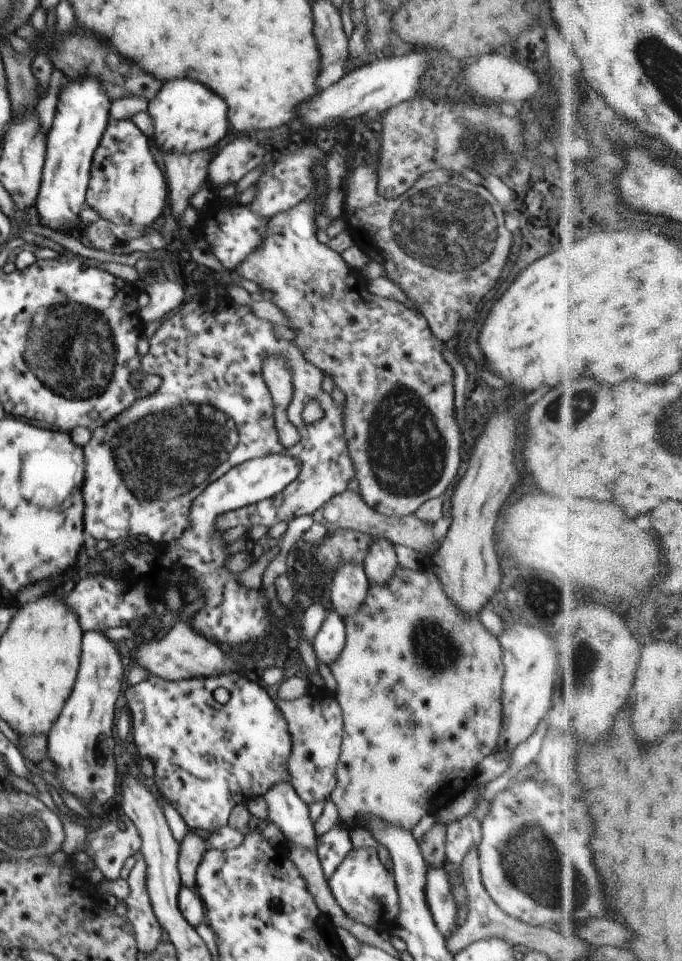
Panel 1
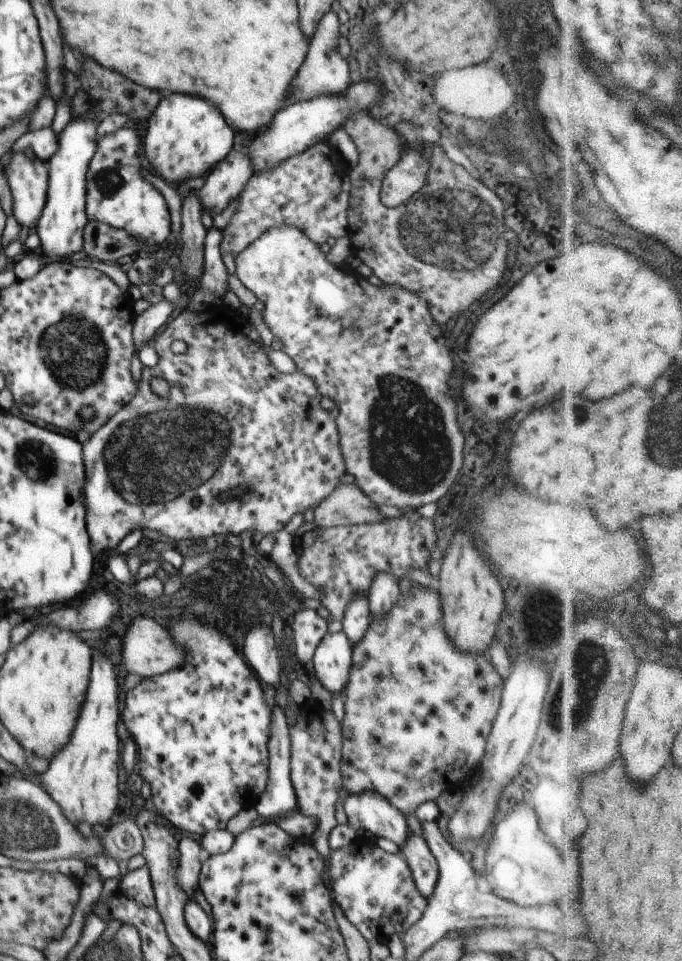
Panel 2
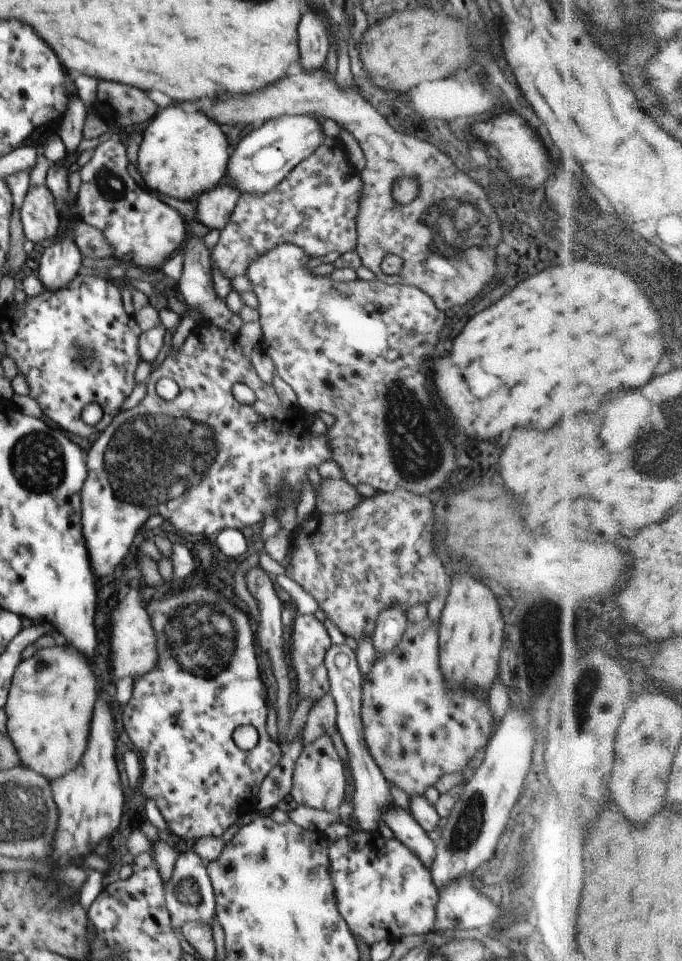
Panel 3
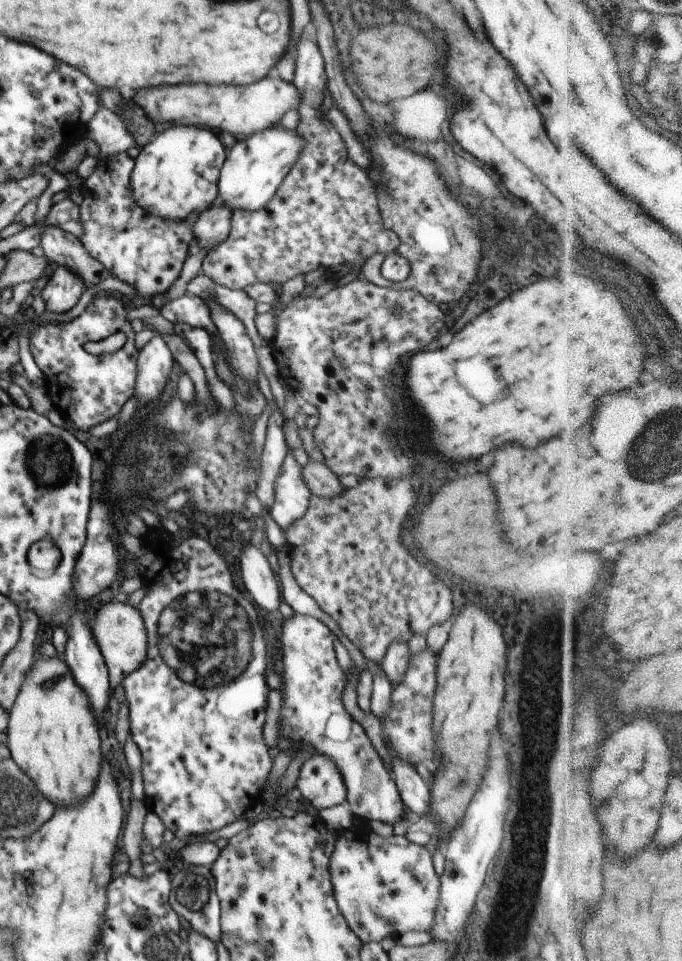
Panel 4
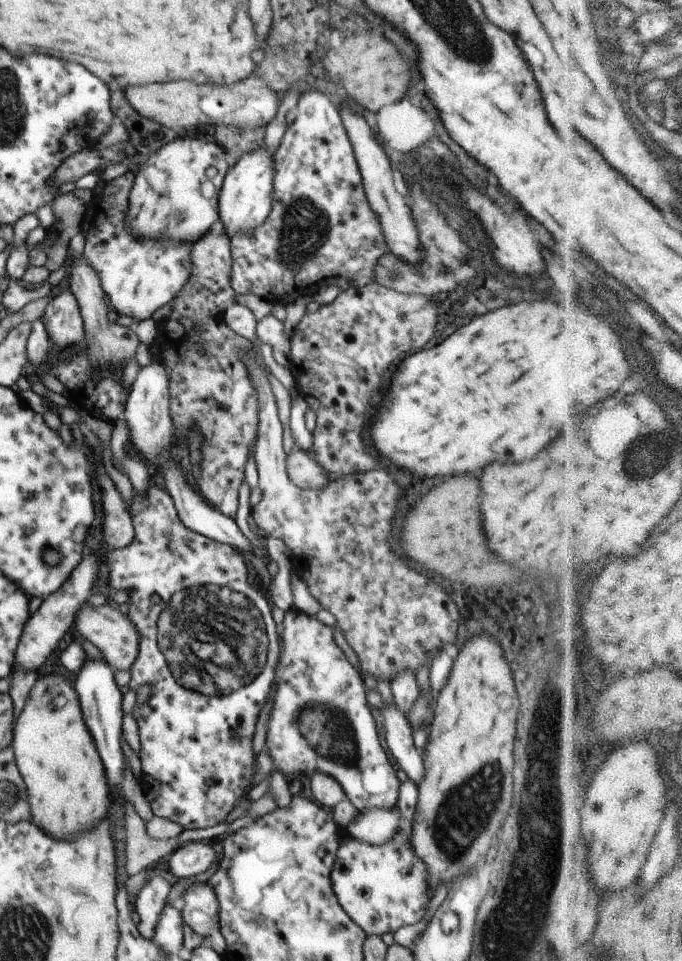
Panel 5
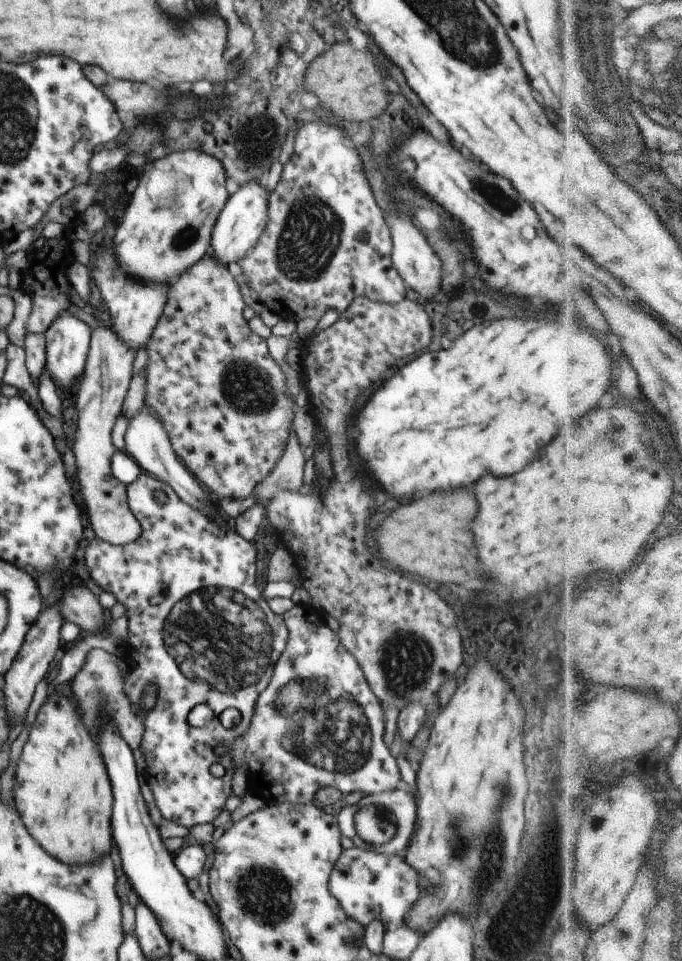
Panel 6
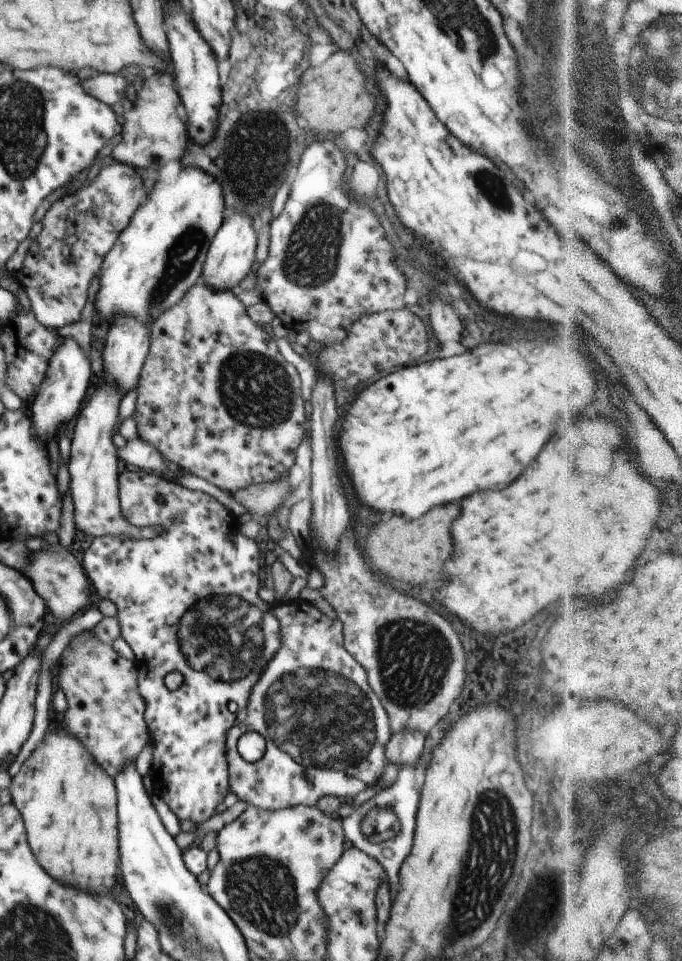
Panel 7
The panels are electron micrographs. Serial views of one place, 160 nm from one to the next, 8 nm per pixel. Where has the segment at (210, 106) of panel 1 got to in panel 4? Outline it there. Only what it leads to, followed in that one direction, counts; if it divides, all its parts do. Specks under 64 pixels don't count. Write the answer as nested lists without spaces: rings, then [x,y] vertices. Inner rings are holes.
[[[173,125],[154,136],[134,161],[131,172],[132,196],[143,211],[160,219],[188,221],[188,216],[198,210],[205,211],[218,201],[217,180],[225,163],[229,148],[223,137],[208,128],[190,125]],[[198,180],[208,182],[208,191],[201,191]]]

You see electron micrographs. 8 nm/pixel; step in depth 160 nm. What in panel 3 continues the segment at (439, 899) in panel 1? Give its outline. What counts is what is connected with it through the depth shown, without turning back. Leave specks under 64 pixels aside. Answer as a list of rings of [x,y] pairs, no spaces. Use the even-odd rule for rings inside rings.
[[[394,805],[390,810],[382,812],[382,820],[390,827],[394,838],[410,848],[410,852],[414,852],[420,862],[431,870],[436,856],[436,839],[422,829],[412,814]]]

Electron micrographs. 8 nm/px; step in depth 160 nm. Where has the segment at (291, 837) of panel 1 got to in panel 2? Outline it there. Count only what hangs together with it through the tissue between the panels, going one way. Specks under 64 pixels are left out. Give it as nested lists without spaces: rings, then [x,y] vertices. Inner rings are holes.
[[[275,703],[271,710],[271,721],[269,730],[269,777],[267,778],[266,788],[262,796],[259,797],[258,804],[255,806],[258,814],[264,818],[280,818],[288,816],[289,812],[298,812],[298,800],[295,794],[295,787],[291,781],[291,736],[289,731],[288,714],[278,704]]]

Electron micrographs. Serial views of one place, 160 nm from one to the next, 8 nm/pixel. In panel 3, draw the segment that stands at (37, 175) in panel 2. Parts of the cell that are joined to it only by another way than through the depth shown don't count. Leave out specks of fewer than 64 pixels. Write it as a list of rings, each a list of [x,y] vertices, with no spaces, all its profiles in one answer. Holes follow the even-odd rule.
[[[29,186],[19,210],[25,239],[37,244],[58,234],[58,206],[46,186]]]

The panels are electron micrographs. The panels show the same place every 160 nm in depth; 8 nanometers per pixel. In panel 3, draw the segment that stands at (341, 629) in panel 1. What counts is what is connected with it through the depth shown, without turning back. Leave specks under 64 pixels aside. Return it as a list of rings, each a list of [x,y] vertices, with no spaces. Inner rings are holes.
[[[331,644],[326,650],[324,658],[324,668],[330,680],[330,690],[336,709],[338,710],[338,718],[336,718],[336,727],[340,732],[343,744],[348,753],[351,773],[354,778],[354,791],[352,804],[354,804],[354,818],[349,823],[354,827],[356,834],[360,831],[374,831],[378,829],[378,824],[382,821],[382,812],[390,810],[393,804],[393,797],[390,793],[389,784],[384,780],[380,768],[376,766],[366,740],[364,740],[364,730],[362,730],[362,720],[360,718],[360,708],[362,708],[362,676],[356,654],[348,644]]]

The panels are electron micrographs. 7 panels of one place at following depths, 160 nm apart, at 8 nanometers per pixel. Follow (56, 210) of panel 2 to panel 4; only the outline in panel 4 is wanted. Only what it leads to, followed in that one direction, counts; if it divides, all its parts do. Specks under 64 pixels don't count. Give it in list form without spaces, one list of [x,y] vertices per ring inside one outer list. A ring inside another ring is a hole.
[[[59,266],[46,287],[42,289],[41,297],[50,312],[62,314],[76,306],[86,289],[78,275],[70,272],[70,269]]]

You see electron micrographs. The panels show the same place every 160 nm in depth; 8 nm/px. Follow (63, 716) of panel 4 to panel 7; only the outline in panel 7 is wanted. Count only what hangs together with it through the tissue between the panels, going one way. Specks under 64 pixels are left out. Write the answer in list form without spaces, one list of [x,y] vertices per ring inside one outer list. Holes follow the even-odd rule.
[[[55,730],[46,733],[43,742],[34,752],[18,774],[9,779],[11,800],[22,815],[27,834],[27,841],[38,864],[56,882],[80,888],[82,892],[100,894],[112,890],[116,884],[118,872],[118,818],[116,818],[117,790],[115,780],[96,764],[94,757],[82,746],[77,738]]]

